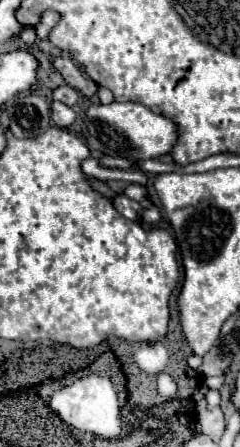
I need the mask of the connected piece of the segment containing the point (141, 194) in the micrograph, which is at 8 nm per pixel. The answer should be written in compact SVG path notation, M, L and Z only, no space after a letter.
M133 183L127 185L127 187L123 189L123 195L129 197L129 199L139 201L143 207L149 207L149 205L151 205L151 201L147 201L147 189L141 187L141 185L133 185Z

